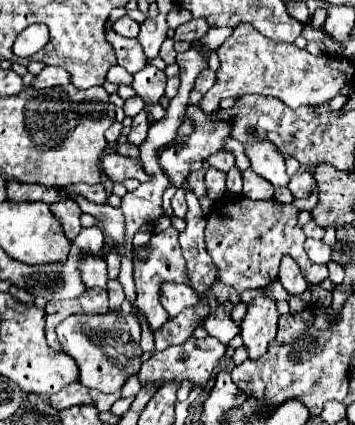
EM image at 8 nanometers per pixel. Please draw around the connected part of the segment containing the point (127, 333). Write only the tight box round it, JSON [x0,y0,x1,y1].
[55,311,143,393]

